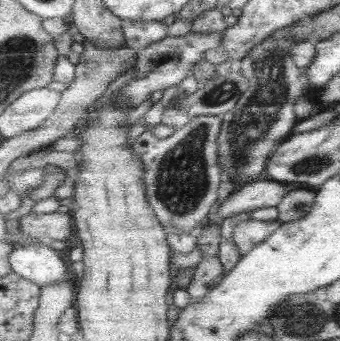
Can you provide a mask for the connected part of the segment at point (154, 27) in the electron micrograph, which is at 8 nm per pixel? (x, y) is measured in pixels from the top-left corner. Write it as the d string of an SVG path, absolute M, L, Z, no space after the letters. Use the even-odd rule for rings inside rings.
M122 20L121 30L128 46L133 52L147 48L151 43L166 37L167 25L162 20Z

